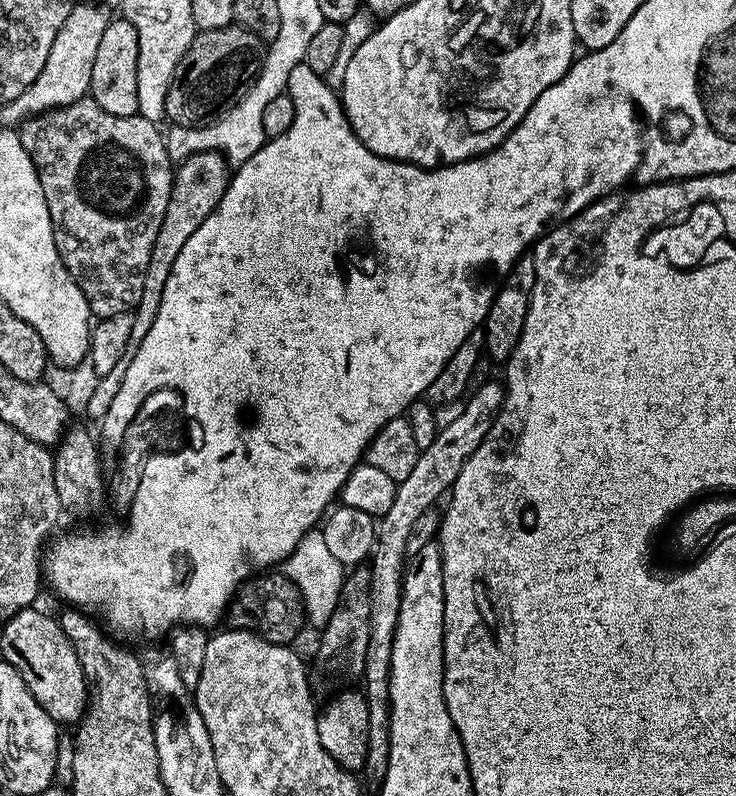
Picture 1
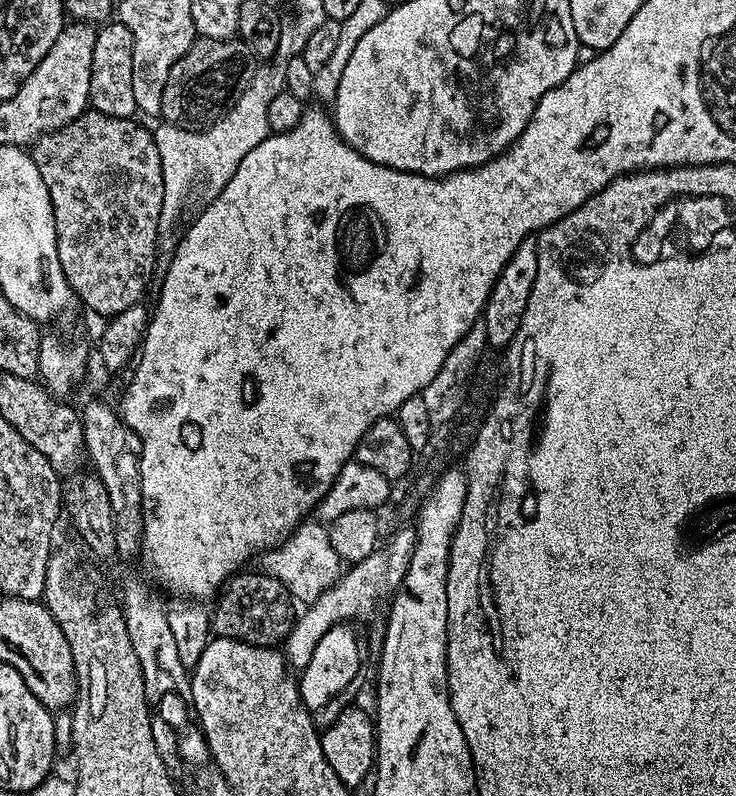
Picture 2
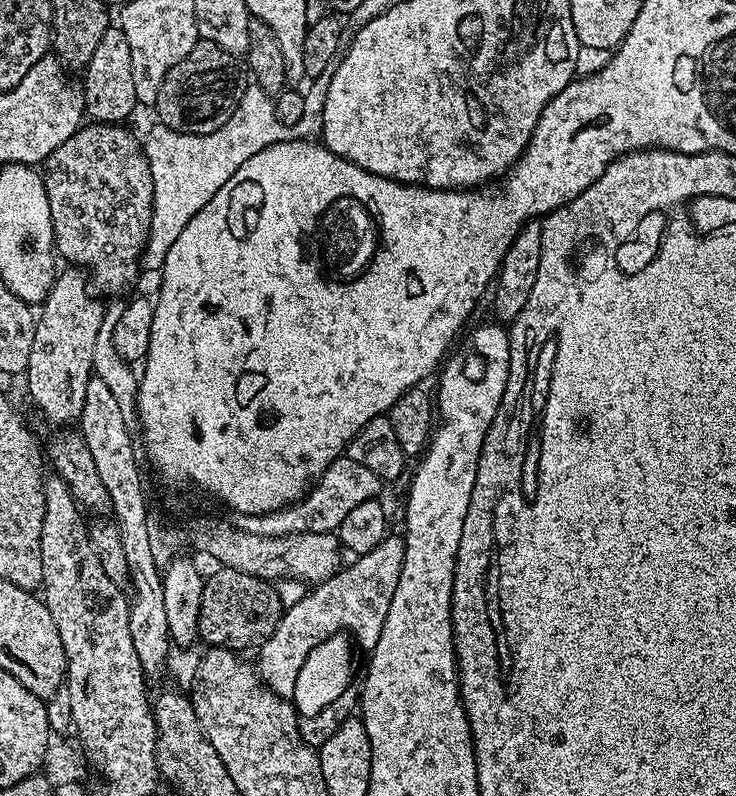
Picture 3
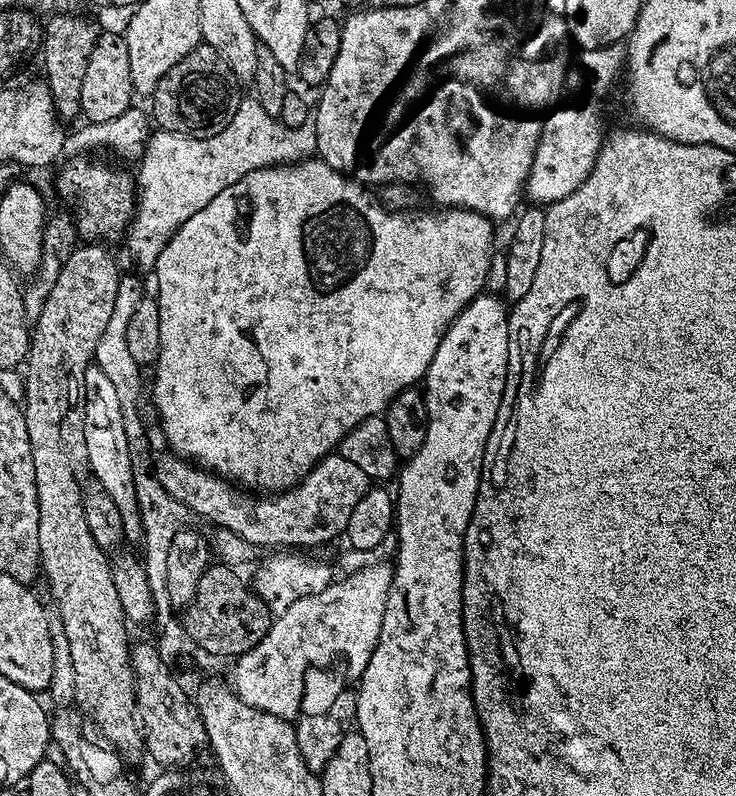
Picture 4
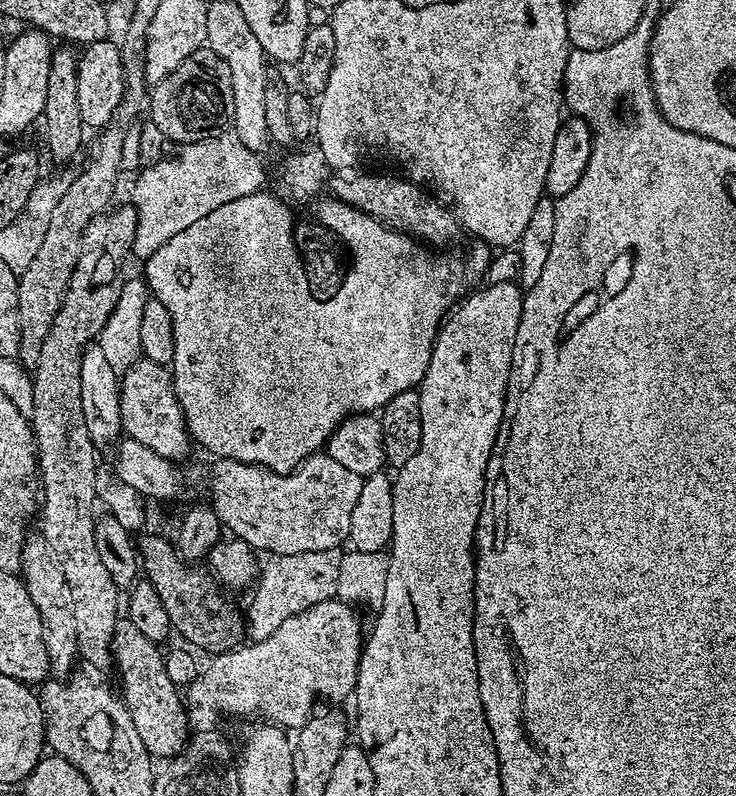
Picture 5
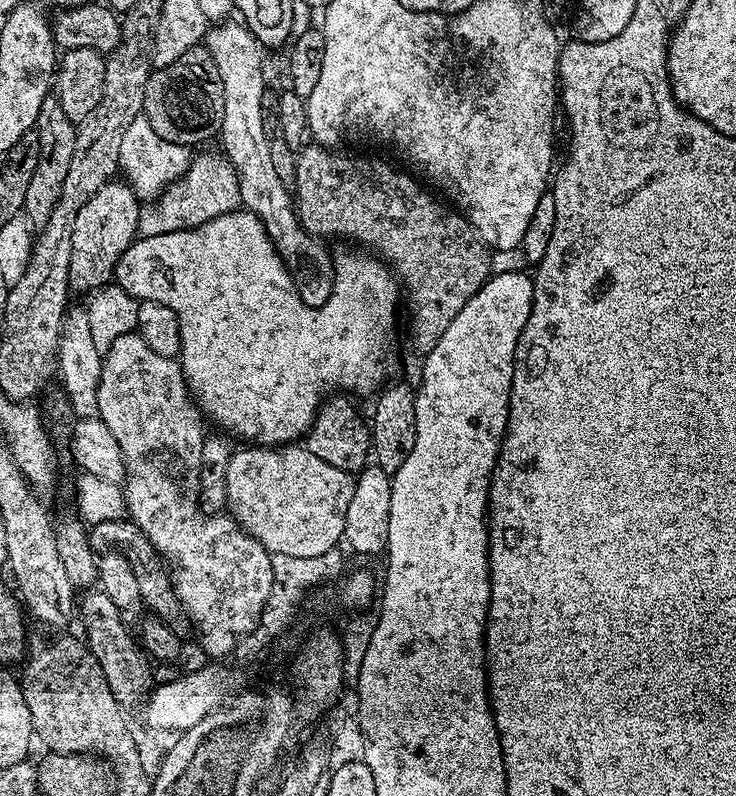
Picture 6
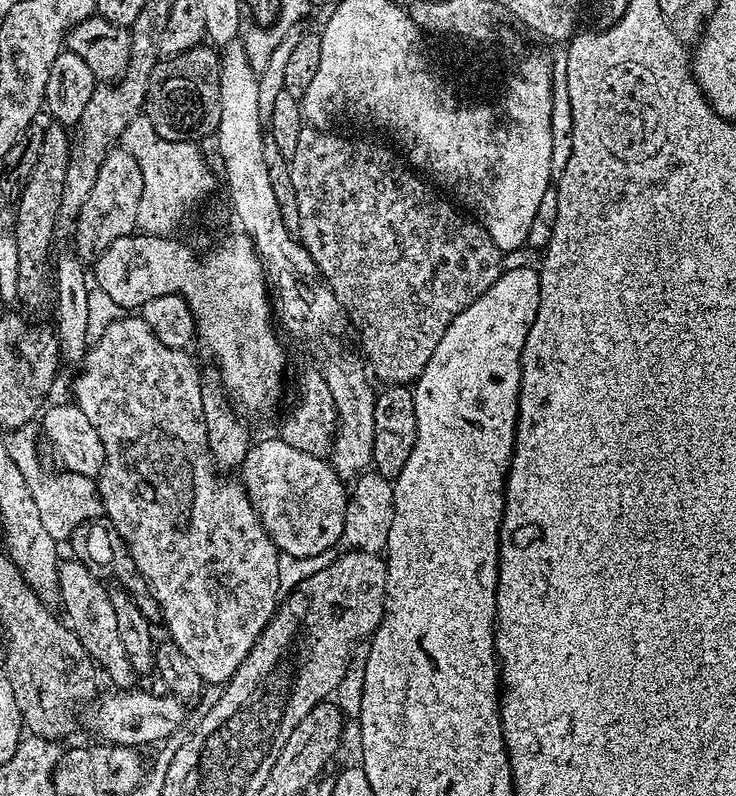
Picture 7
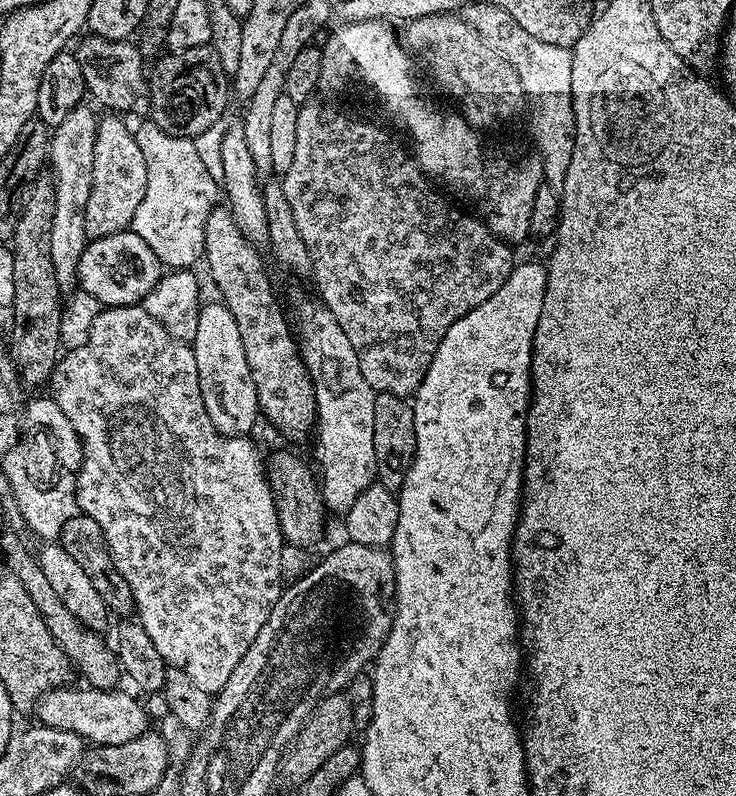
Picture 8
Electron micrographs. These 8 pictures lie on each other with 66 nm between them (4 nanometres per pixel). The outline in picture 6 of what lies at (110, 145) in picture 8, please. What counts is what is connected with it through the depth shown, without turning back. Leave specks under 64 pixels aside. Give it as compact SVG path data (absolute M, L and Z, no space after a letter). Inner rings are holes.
M120 178L109 180L94 198L90 198L90 202L86 202L86 206L82 206L74 220L70 250L70 284L75 291L77 288L80 292L91 293L113 279L121 254L137 239L141 209L141 201L131 185Z

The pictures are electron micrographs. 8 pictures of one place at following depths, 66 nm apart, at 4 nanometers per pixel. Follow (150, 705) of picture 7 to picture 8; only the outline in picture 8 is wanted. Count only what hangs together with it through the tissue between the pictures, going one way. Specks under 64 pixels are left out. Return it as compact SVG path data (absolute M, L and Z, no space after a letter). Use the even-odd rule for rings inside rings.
M81 686L82 688L52 688L40 692L32 707L32 714L43 727L66 729L78 733L83 739L100 747L102 745L122 745L131 739L140 737L150 726L143 703L120 688L102 690Z

